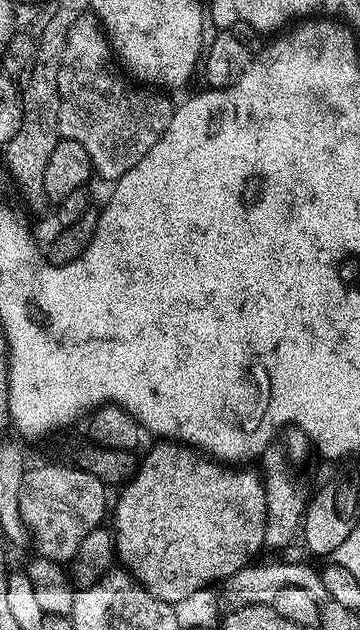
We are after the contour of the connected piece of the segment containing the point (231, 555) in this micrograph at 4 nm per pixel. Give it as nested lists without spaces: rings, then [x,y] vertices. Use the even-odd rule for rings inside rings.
[[[173,440],[155,441],[155,446],[141,455],[132,477],[121,487],[122,495],[118,498],[118,503],[113,503],[112,518],[114,514],[114,526],[112,533],[114,539],[114,549],[116,558],[124,567],[127,574],[134,581],[140,583],[147,592],[150,593],[159,603],[176,604],[188,596],[192,596],[197,590],[210,588],[213,582],[229,580],[236,572],[240,572],[244,567],[251,565],[252,560],[261,550],[264,550],[264,528],[266,527],[266,483],[257,473],[254,474],[250,468],[231,468],[217,460],[211,460],[207,455],[197,451],[193,446],[188,446]]]

